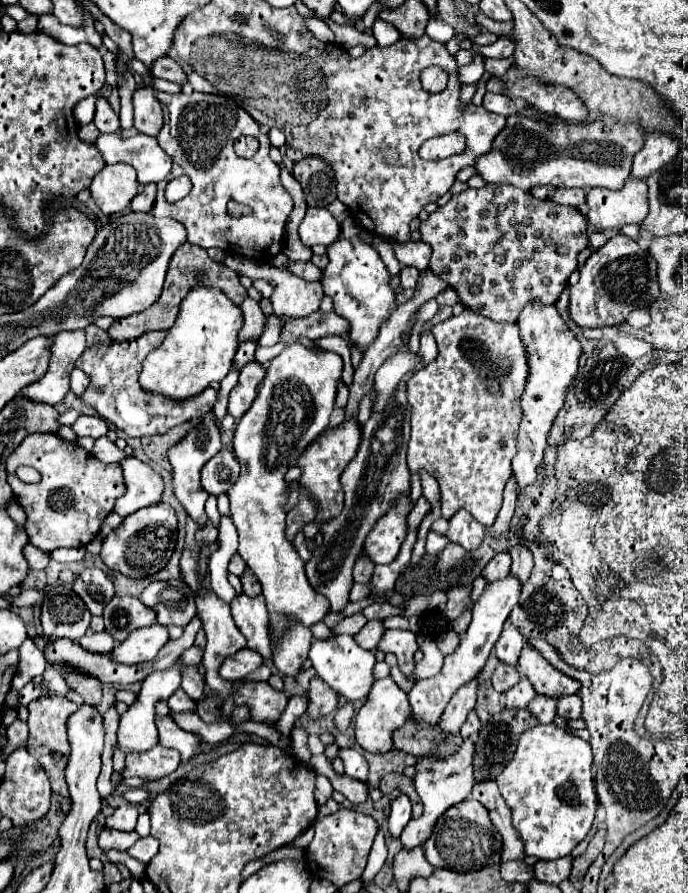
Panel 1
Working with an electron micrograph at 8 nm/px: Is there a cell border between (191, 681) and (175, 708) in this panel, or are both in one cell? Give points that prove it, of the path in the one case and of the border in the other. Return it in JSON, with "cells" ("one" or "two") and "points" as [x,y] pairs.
{"cells":"two","points":[[181,687],[184,689],[184,692],[186,692],[186,694],[190,698],[192,698],[192,700],[195,700],[197,703]]}

